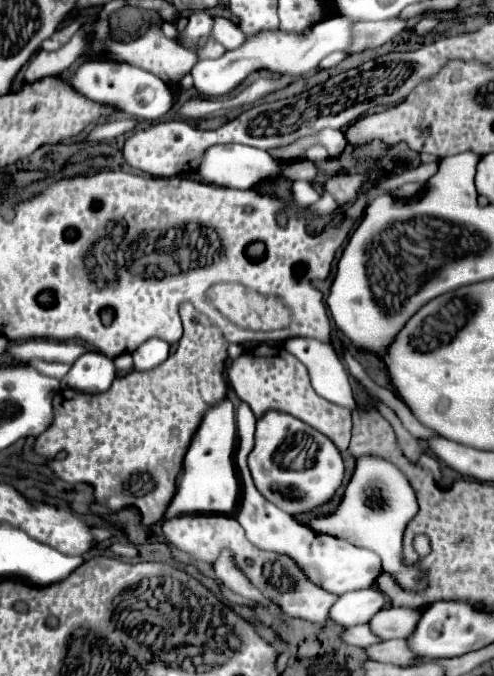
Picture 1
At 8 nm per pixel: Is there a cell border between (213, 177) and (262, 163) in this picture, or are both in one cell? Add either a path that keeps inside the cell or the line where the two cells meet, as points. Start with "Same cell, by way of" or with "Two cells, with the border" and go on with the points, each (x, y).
Same cell, by way of (224, 164)

